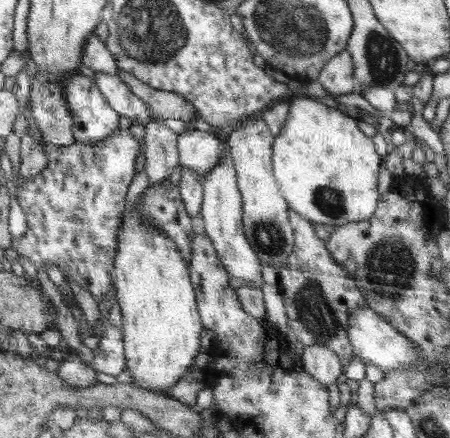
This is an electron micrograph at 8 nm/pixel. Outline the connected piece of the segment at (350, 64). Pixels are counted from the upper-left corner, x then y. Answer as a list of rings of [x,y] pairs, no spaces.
[[[347,49],[332,57],[316,79],[333,98],[356,90],[354,59]]]

